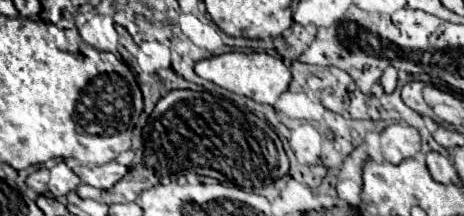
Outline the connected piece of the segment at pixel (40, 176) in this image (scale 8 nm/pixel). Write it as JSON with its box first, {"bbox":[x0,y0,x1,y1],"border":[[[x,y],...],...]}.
{"bbox":[26,168,48,194],"border":[[[40,168],[36,172],[32,172],[26,180],[26,184],[36,192],[36,194],[46,194],[48,192],[48,170]]]}

